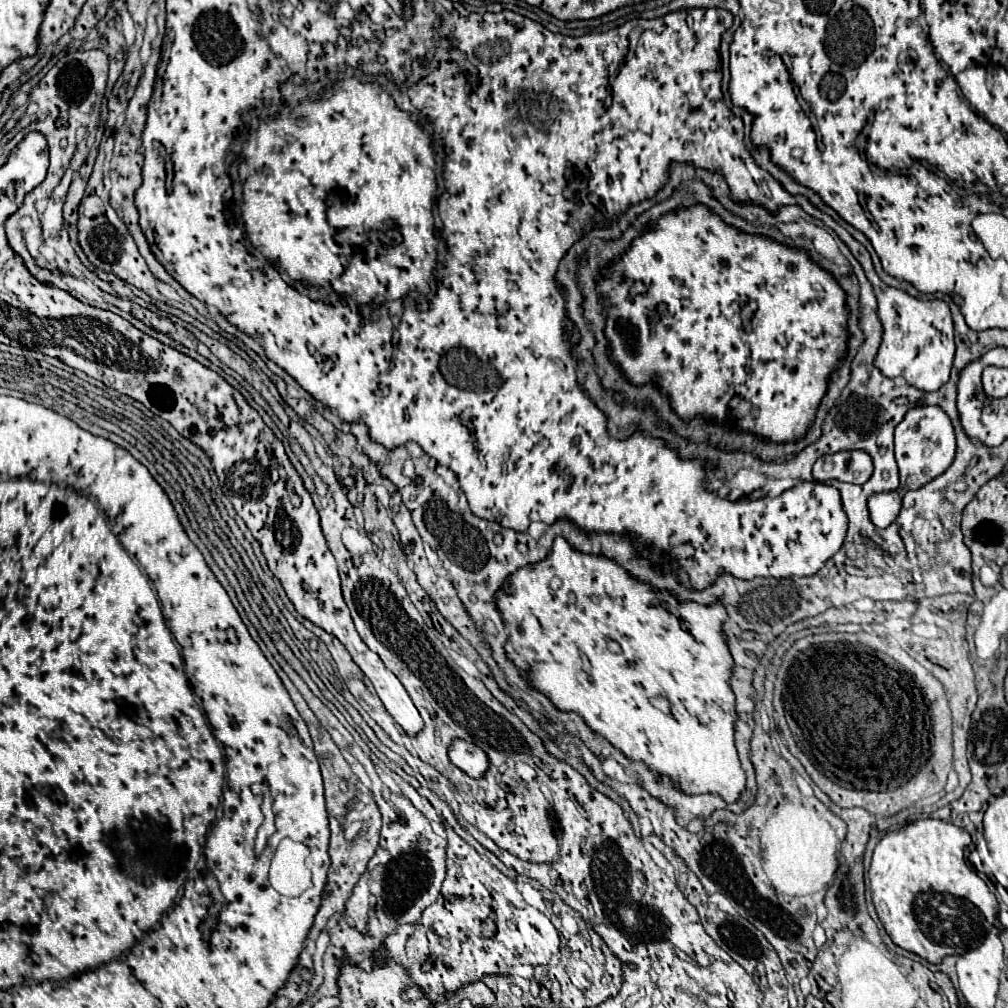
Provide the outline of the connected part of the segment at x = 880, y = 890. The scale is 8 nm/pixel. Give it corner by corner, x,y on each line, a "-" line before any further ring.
925,818
903,826
901,830
887,832
873,850
869,882
873,904
881,924
897,946
921,956
931,964
939,964
945,956
951,954
961,956
967,950
979,946
987,930
993,928
993,922
999,912
995,894
989,892
987,884
977,876
975,868
965,858
965,848
969,844
971,836
967,830
951,822

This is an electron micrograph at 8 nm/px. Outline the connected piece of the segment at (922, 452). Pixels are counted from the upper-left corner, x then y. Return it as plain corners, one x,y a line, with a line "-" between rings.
937,406
913,408
895,428
895,458
899,464
901,486
905,492
921,488
935,476
943,474
955,458
955,432
949,416

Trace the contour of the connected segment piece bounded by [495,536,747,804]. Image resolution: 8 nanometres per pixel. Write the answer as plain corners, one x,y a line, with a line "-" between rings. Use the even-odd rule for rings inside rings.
555,538
553,546
551,546
551,554
547,554
547,558
543,558
541,562
535,562
531,566
521,566
519,570
515,570
505,584
511,588
511,592
507,590
499,590
495,594
495,608
499,610
507,630
509,630
509,638
505,642
505,656
507,660
511,660
521,674
527,678
527,684
541,692
543,696
547,696
561,712
577,712
585,724
597,732
599,736
603,736
605,740
609,740
617,750
621,750
629,760
633,762
645,762
657,776
667,776
669,780
673,780
677,784
679,790
683,790
685,794
717,794
721,796
727,804
735,802
739,798
739,794
745,790
745,772
741,768
739,756
737,756
737,748
735,748
735,720
737,720
737,712
735,712
735,694
731,690
731,672
733,672
733,658
727,646
727,634
723,632
723,624
727,620
727,610
721,604
721,600
715,600
713,604
697,604
697,602
679,602
679,598
669,592
669,590
655,590
651,584
639,582
633,576
629,576
629,572
615,560
611,558
603,558
603,556
593,556
593,554
583,554
579,550
575,550
565,538
-
679,614
683,614
683,650
679,650
679,630
675,630
675,618
679,618
-
607,640
615,640
621,646
621,652
609,652
607,650
-
651,696
663,696
671,702
671,714
663,714
659,708
655,708
649,698

